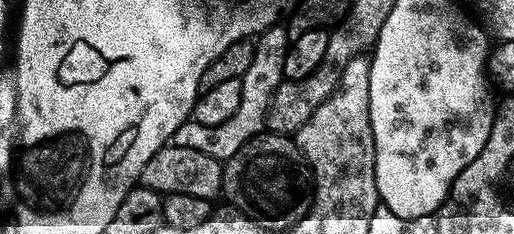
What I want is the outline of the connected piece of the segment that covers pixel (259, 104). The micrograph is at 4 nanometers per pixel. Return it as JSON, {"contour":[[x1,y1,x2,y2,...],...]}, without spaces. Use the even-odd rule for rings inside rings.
{"contour":[[273,26,260,33,254,40,254,58,250,61,250,70,239,80,242,86,242,102,238,102,238,111,234,118,226,118,222,126,207,128,189,119,171,138,171,143,182,146,186,150,202,150,202,154,210,154,210,158,221,162,229,160,246,142,250,142,255,136,265,131,268,123,268,111,272,105,274,94,280,84,285,83,284,63,286,62,286,50,290,43,288,29,284,26]]}

